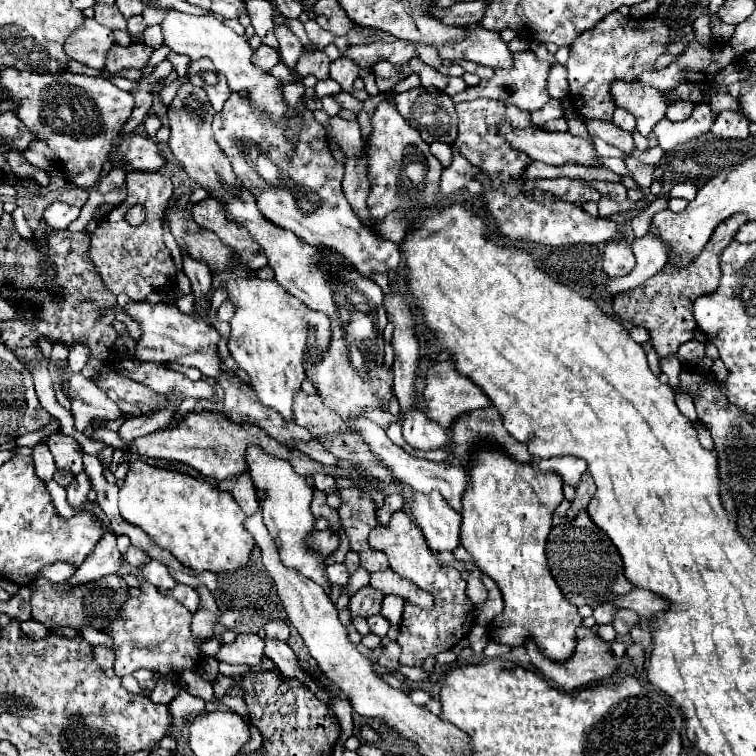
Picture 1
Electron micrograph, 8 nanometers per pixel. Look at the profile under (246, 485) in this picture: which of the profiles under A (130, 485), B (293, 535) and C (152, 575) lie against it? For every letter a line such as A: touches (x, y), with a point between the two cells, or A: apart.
A: touches (233, 499)
B: touches (254, 489)
C: apart

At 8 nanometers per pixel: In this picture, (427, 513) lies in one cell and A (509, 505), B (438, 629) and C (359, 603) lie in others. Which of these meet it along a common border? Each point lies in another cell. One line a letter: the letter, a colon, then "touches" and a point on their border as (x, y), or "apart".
A: touches (460, 528)
B: touches (419, 529)
C: apart

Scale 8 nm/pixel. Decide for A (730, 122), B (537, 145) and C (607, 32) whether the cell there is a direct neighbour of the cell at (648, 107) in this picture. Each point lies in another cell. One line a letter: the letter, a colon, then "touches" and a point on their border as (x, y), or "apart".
A: apart
B: apart
C: touches (612, 89)

